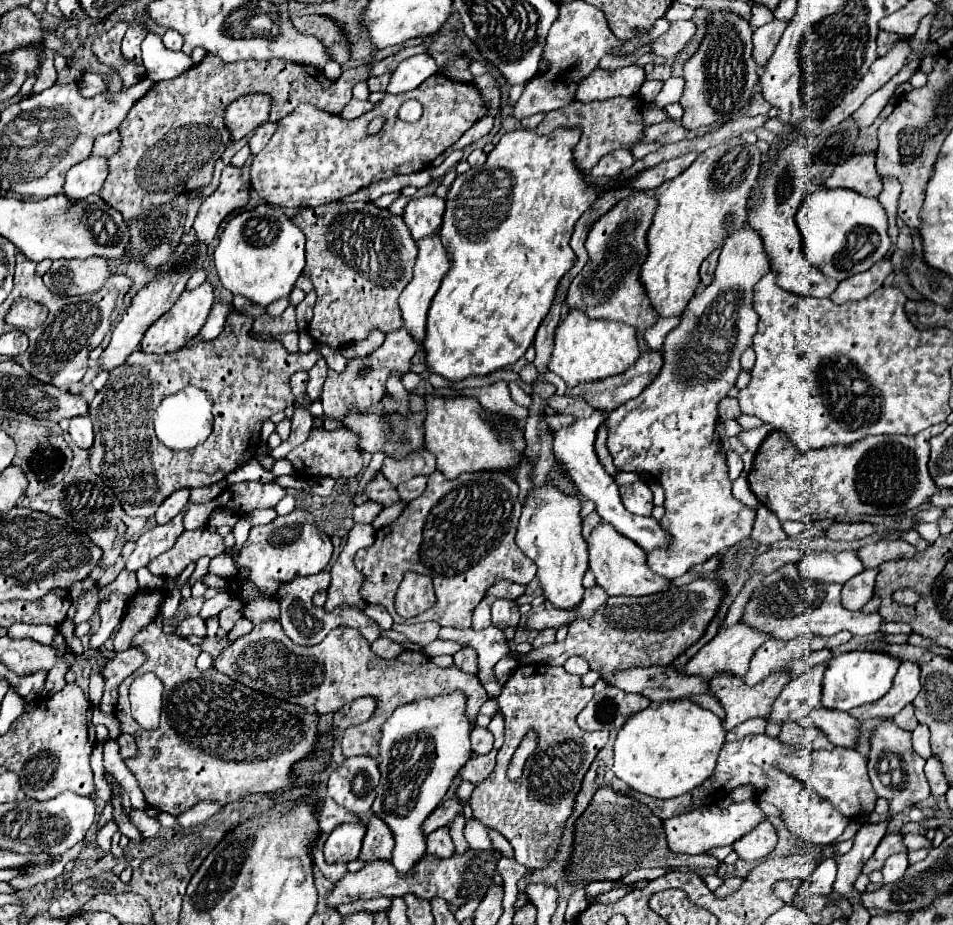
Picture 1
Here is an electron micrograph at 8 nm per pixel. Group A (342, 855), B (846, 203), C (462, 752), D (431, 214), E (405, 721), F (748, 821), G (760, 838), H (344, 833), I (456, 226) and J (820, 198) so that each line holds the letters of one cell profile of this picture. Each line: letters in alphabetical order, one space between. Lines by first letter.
A H
B J
C E
D
F
G
I

